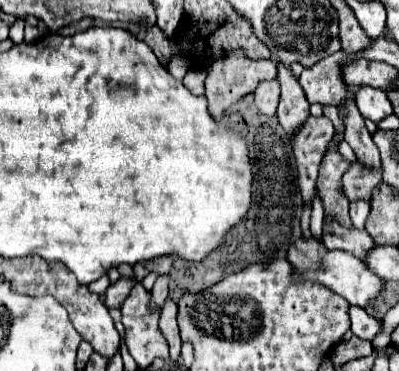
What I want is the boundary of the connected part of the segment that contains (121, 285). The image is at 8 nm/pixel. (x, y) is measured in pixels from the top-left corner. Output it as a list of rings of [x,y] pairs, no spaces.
[[[120,277],[116,283],[112,283],[106,289],[105,305],[107,307],[120,307],[134,285],[136,285],[134,277]]]

